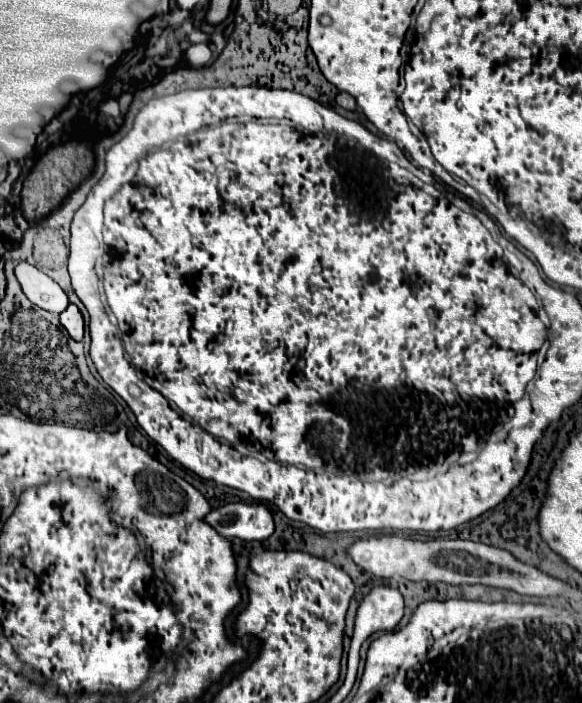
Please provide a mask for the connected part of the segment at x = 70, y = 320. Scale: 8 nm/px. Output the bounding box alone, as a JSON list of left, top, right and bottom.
[60,305,84,341]

